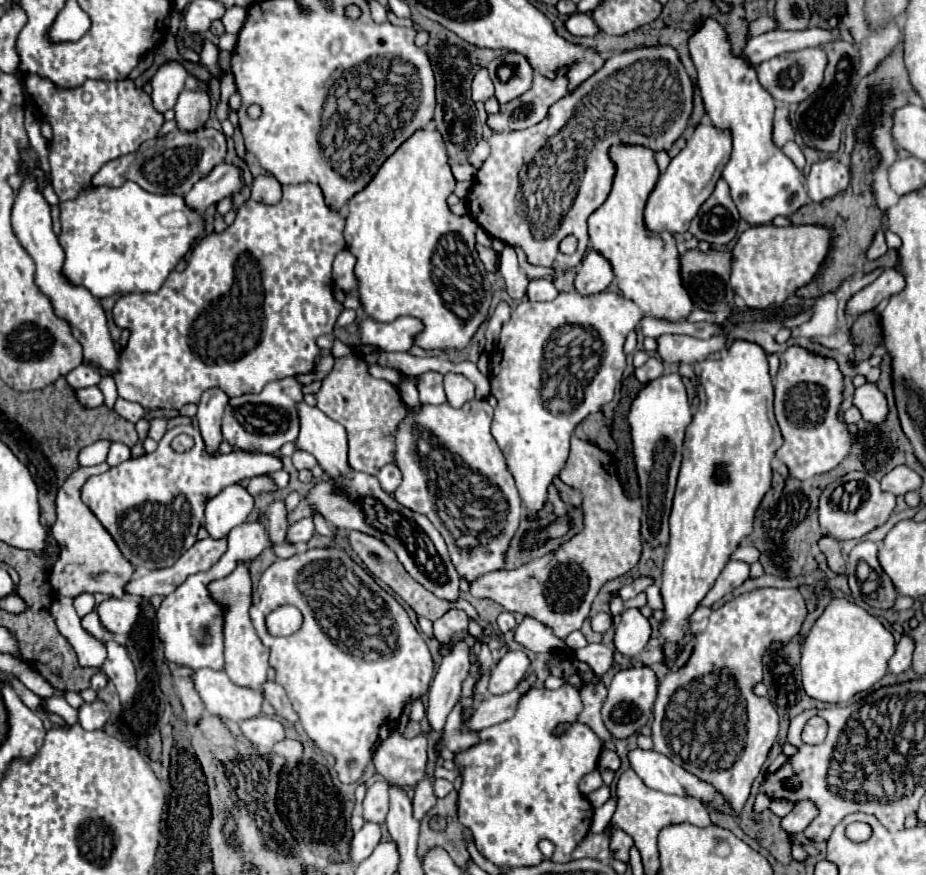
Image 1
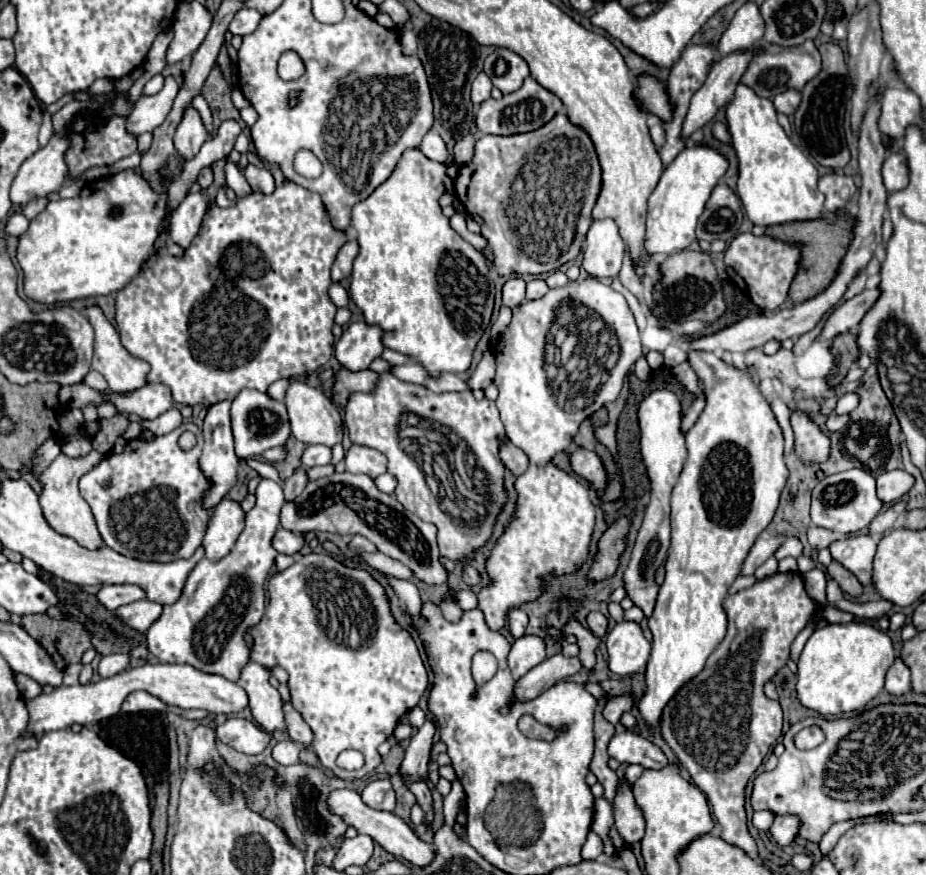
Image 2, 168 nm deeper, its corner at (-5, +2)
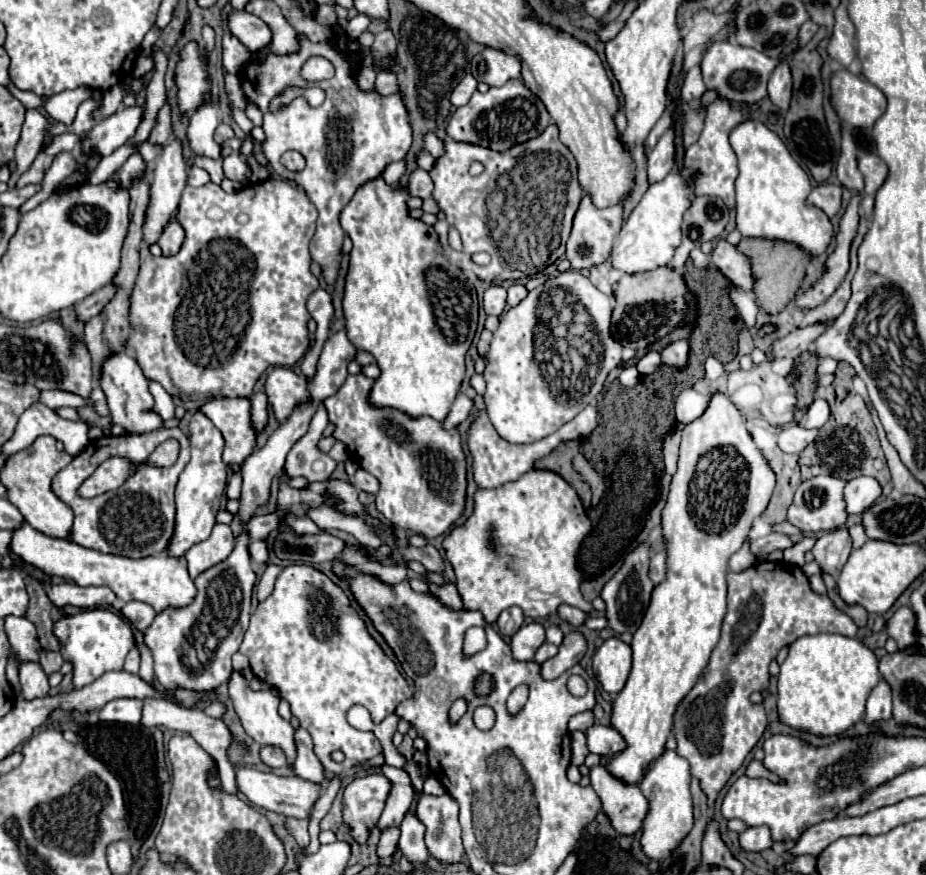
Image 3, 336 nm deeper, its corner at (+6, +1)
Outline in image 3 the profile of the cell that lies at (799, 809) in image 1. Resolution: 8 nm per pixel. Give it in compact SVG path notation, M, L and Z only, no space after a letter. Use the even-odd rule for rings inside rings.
M756 826L756 828L746 828L740 838L738 838L742 850L746 852L762 852L772 846L770 830L766 826Z

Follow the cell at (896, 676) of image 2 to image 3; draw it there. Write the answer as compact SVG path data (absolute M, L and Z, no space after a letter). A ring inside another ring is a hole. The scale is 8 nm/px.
M880 680L866 702L864 720L868 724L876 724L880 720L888 720L890 716L892 716L892 692L890 692L890 686L884 680Z

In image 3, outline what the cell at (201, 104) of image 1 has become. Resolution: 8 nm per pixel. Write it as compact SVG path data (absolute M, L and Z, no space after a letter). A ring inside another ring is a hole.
M172 140L164 146L162 154L158 156L158 162L154 164L152 182L150 182L150 202L148 202L148 210L146 210L146 222L142 226L142 232L144 232L142 242L144 244L152 246L158 242L162 230L172 220L172 214L178 208L180 194L182 194L184 186L186 186L186 166L184 166L184 156L182 156L182 142Z

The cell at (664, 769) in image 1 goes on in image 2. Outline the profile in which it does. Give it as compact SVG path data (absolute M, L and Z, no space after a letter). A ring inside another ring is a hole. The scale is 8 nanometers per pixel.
M631 731L615 735L607 751L621 763L637 763L645 769L663 769L663 765L669 765L667 755L653 741Z

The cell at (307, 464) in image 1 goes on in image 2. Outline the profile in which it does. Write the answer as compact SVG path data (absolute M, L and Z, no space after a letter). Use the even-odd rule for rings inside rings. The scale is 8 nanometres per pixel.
M307 445L301 455L301 463L307 467L327 465L329 461L331 461L331 449L325 445Z

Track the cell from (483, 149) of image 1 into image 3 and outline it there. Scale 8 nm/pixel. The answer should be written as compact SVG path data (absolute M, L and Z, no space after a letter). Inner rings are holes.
M426 132L426 134L424 134L424 148L426 148L434 158L438 158L438 156L444 154L442 140L438 140L432 132Z

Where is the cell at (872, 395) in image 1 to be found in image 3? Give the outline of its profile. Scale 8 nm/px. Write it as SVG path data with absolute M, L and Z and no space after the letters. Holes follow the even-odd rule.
M814 400L804 416L804 420L800 422L800 426L804 428L822 428L826 424L830 416L830 408L828 408L828 402L826 400Z

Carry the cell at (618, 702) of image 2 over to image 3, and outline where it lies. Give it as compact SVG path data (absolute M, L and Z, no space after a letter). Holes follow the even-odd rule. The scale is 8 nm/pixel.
M580 712L580 714L576 714L576 716L570 718L568 730L570 730L570 732L574 732L574 730L586 730L586 728L590 728L592 724L594 724L594 714L592 714L592 712Z

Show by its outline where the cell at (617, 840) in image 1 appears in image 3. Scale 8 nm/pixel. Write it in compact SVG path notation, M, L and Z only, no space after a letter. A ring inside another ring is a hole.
M602 764L590 768L590 784L600 796L602 810L610 818L616 832L626 836L636 834L650 810L642 790L616 780Z

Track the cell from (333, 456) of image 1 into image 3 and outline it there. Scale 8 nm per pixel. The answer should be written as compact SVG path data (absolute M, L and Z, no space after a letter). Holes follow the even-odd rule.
M276 366L266 374L266 396L274 410L274 416L284 422L296 404L308 400L306 380L292 368Z

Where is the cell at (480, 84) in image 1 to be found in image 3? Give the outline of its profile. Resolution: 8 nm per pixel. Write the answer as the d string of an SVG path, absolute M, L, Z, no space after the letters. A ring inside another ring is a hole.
M466 74L460 82L458 82L458 86L452 90L452 94L450 94L450 102L452 102L452 106L464 106L464 104L468 104L468 100L472 98L472 94L476 92L476 86L478 86L478 82L476 82L476 78L472 76L472 74Z

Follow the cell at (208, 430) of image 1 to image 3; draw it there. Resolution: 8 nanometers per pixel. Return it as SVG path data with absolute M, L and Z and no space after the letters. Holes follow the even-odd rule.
M196 412L190 420L190 450L192 458L186 464L180 480L176 484L176 530L172 534L172 542L166 556L184 556L194 544L206 540L216 524L216 514L220 510L220 498L226 490L226 464L222 462L224 438L222 432L212 424L212 420L200 412Z

